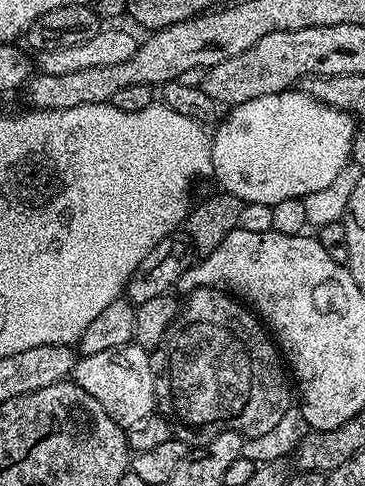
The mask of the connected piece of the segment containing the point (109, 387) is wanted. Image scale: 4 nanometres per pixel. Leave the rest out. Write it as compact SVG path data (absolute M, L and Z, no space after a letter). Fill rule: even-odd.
M140 346L109 348L105 352L82 355L75 363L73 380L120 426L126 427L145 416L156 413L155 372L151 368L151 354Z

